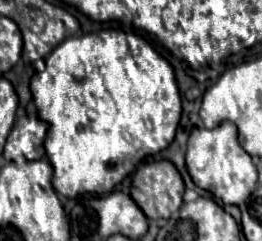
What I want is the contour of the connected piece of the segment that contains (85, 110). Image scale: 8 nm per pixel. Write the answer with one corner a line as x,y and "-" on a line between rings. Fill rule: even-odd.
123,30
89,32
63,40
45,58
45,70
31,78
31,94
39,118
49,124
43,146
55,170
53,186
67,198
111,192
115,184
135,172
141,160
159,154
173,142
181,120
181,94
171,64
161,58
141,36
127,34

